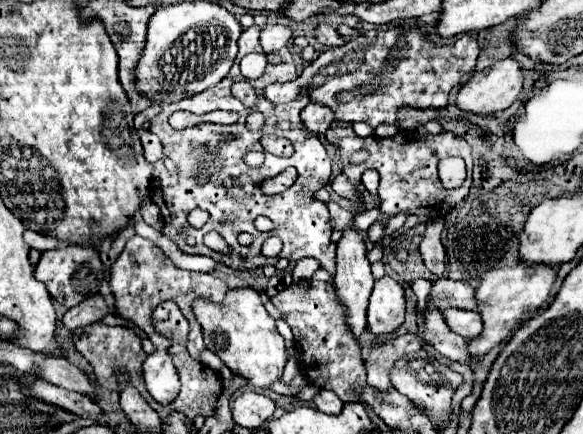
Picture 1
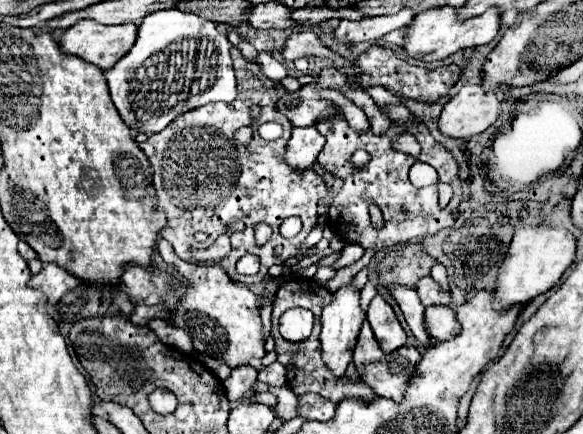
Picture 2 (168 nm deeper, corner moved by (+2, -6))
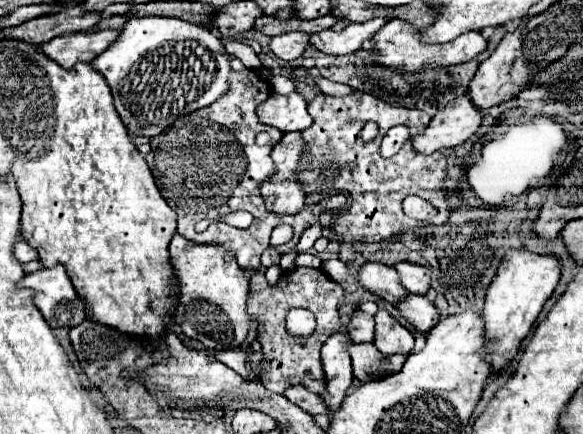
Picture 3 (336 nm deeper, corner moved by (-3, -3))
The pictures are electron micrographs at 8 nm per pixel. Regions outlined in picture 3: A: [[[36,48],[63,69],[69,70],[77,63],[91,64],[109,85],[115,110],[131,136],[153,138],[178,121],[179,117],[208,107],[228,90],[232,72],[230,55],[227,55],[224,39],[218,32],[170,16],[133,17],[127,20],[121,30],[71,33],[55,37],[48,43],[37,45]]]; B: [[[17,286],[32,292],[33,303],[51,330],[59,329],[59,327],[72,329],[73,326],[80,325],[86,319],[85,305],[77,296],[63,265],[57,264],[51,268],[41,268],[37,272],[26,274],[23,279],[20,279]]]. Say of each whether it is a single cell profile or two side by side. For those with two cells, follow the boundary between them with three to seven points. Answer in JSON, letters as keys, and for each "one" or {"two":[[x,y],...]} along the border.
{"A":{"two":[[119,30],[117,38],[91,63]]},"B":"one"}

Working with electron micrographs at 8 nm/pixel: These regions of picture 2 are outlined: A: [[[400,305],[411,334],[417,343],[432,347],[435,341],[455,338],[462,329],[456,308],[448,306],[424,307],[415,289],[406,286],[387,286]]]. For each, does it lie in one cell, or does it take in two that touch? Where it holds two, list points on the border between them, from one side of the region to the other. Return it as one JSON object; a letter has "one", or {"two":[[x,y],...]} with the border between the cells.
{"A":{"two":[[425,307],[425,328],[435,340]]}}

